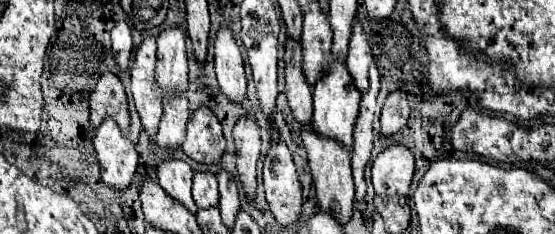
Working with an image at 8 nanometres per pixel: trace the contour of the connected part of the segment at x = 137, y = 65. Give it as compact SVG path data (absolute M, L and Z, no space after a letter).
M145 36L135 50L131 66L131 94L141 116L143 128L155 136L161 118L161 88L155 80L157 64L157 42L153 36Z

